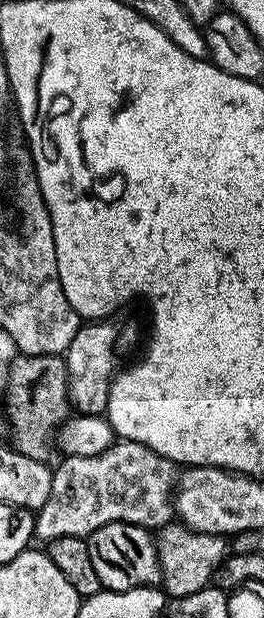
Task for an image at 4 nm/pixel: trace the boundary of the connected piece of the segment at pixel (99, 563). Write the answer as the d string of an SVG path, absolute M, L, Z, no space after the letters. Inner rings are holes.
M106 523L86 538L89 556L101 579L104 590L113 592L129 591L130 588L158 586L163 579L159 566L159 548L155 546L152 530L133 523Z

